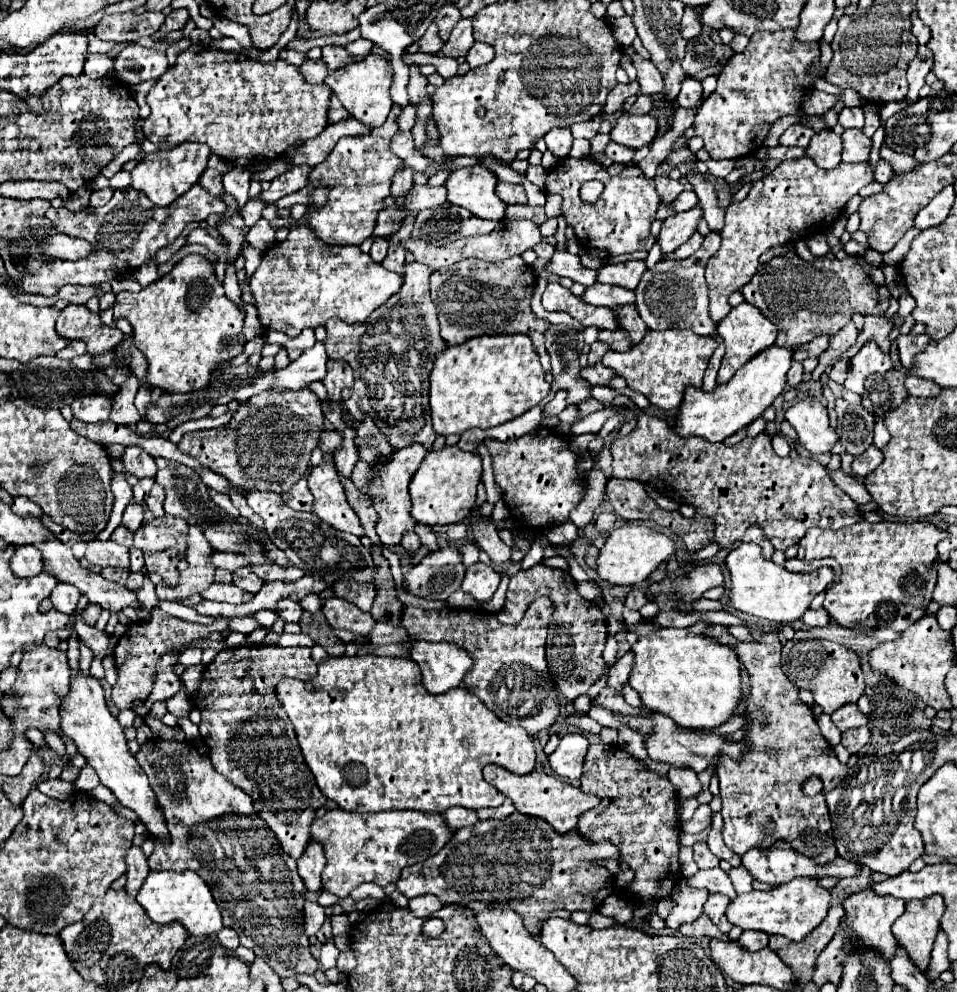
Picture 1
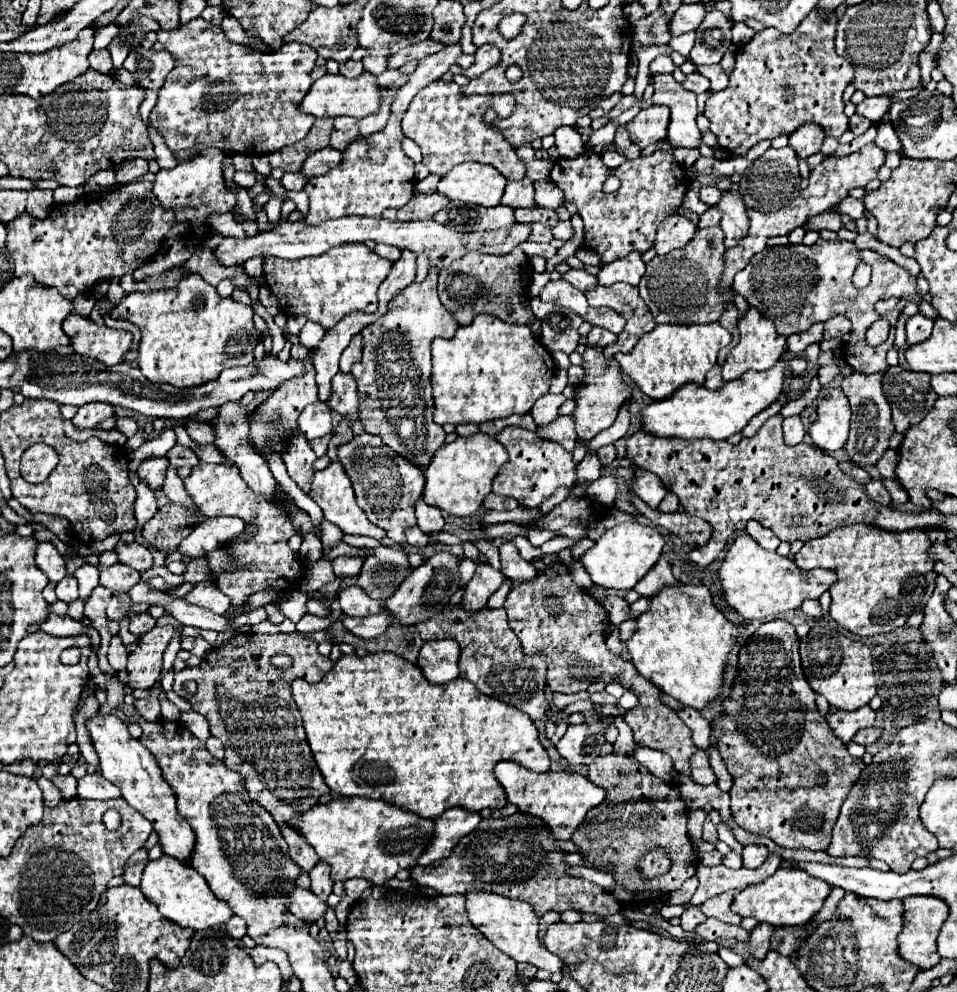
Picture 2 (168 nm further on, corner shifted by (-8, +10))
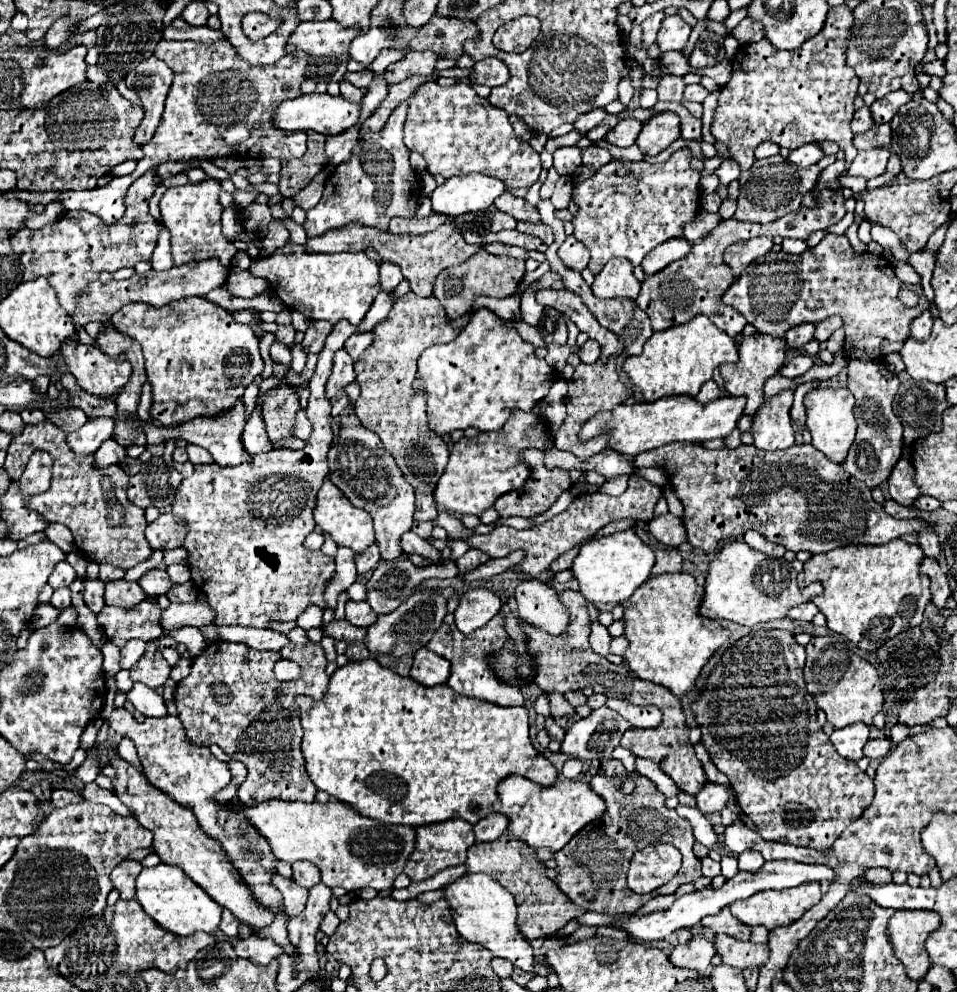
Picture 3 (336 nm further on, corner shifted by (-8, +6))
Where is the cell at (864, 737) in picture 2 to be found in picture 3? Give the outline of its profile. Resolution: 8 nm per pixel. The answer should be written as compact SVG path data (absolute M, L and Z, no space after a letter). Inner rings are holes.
M877 738L877 740L869 740L865 744L865 756L867 758L885 758L891 750L891 742L885 740L885 738Z

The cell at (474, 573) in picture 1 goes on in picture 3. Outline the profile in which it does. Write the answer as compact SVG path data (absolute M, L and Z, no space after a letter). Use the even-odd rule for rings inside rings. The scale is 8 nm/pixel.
M473 588L463 592L459 606L455 610L455 626L463 634L471 634L485 626L501 610L501 600L495 592L487 588Z

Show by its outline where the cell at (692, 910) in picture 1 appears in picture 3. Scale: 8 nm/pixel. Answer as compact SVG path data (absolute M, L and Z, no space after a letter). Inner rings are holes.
M693 936L689 944L675 946L673 952L669 954L669 960L677 968L689 968L701 976L707 976L713 954L715 954L715 948L709 940L701 936Z

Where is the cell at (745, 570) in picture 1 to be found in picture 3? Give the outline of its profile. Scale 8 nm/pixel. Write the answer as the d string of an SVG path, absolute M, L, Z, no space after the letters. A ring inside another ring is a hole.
M739 540L727 542L709 564L699 614L711 620L731 620L741 626L755 626L759 622L785 618L789 608L823 594L823 586L819 582L809 584L807 588L799 588L795 576L795 568L785 558L767 556Z

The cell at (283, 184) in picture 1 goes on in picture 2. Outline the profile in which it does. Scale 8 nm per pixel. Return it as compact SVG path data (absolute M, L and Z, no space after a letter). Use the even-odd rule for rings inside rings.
M327 146L327 148L323 148L323 150L315 152L315 154L309 154L307 160L303 162L303 168L299 170L299 174L305 176L305 178L327 174L327 170L331 170L339 162L341 162L341 152L339 150L331 150Z

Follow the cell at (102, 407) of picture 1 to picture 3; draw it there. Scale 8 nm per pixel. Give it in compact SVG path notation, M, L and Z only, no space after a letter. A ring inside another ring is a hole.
M91 418L79 430L67 434L67 446L81 456L95 454L99 446L113 434L113 418Z

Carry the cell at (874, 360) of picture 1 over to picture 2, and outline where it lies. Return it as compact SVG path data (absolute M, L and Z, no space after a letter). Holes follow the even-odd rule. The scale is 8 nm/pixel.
M819 238L813 246L787 244L787 246L773 246L755 254L755 258L751 258L751 262L735 276L733 290L739 292L763 316L771 318L779 334L783 334L785 338L803 332L817 322L827 322L833 314L843 314L853 324L851 340L847 342L847 356L843 358L855 372L867 376L887 370L885 354L893 346L893 330L895 330L893 324L897 320L897 314L909 300L914 300L917 304L921 300L917 298L915 278L905 268L897 266L893 260L879 256L873 250L859 250L853 242L823 240L823 238ZM859 262L865 262L873 268L871 282L863 290L857 290L851 282L851 276L859 266ZM891 296L899 298L895 310L877 316L873 304L877 300L885 300ZM877 318L889 320L891 332L883 344L873 348L865 342L865 332Z

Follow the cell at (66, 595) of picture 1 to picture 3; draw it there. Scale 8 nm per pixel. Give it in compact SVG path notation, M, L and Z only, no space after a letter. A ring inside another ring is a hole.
M57 588L55 592L53 592L53 596L51 596L51 602L49 602L51 606L55 606L57 610L63 610L63 608L67 608L69 604L71 604L71 590L69 588Z

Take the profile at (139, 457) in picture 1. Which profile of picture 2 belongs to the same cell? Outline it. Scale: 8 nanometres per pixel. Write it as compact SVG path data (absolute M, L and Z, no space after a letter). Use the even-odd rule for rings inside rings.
M147 458L139 464L137 476L143 478L153 490L159 490L163 480L165 480L165 470L167 470L169 462L167 458Z

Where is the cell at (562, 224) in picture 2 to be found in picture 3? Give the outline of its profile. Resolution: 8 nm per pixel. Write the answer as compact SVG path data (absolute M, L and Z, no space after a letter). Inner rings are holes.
M567 236L567 240L559 248L559 258L567 268L581 272L583 268L587 268L591 256L589 250L579 240L575 240L575 236Z

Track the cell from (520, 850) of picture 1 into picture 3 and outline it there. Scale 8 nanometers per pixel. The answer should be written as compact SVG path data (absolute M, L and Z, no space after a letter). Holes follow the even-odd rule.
M501 834L495 842L473 844L467 852L467 872L483 872L493 876L501 886L505 886L517 902L519 908L519 930L525 940L537 940L551 936L563 928L569 920L581 916L585 910L579 910L557 886L545 876L545 866L537 860L535 850L515 842L509 834Z

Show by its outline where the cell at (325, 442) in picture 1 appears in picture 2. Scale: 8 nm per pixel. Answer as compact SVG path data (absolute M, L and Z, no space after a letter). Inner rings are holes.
M313 402L307 406L299 416L299 430L305 434L305 438L321 438L325 434L333 434L329 406L323 402Z

